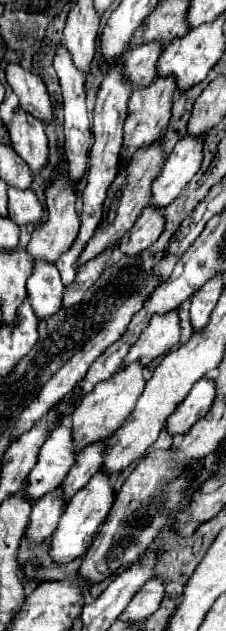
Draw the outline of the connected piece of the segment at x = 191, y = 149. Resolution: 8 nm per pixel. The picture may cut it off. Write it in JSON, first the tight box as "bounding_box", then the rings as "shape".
{"bounding_box":[151,134,205,208],"shape":[[[187,134],[175,144],[163,168],[163,174],[155,178],[151,204],[165,208],[169,202],[173,202],[175,196],[181,194],[187,182],[191,182],[191,178],[199,172],[203,162],[203,140],[205,136]]]}

